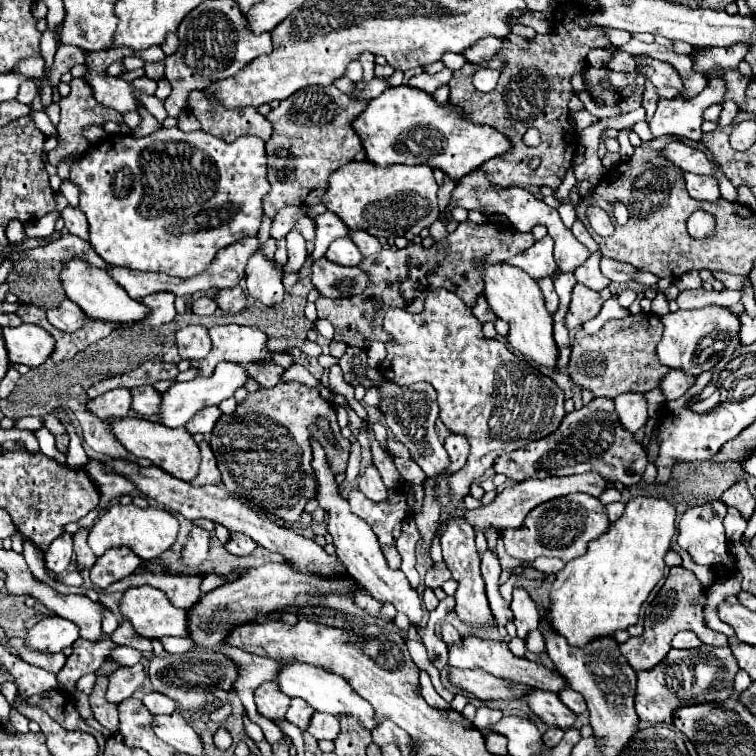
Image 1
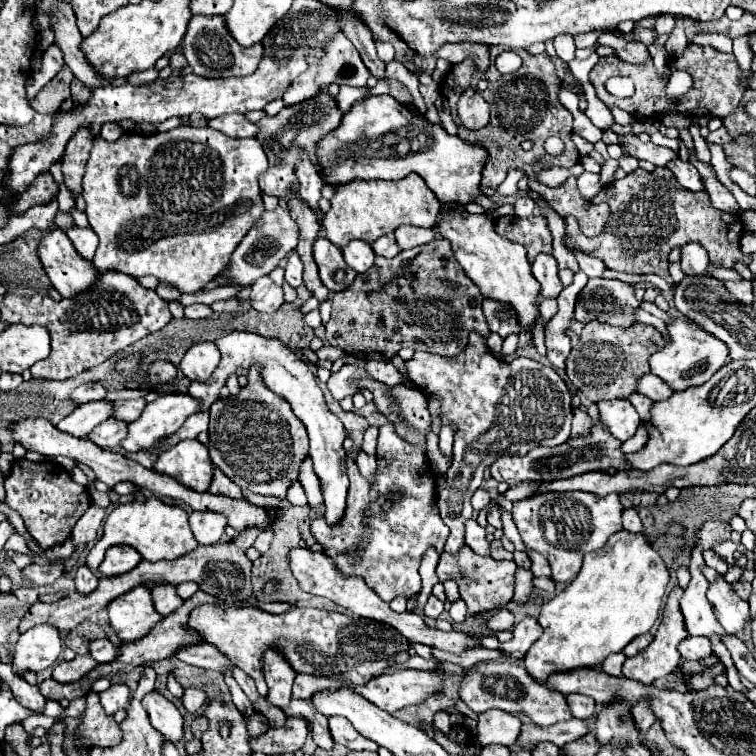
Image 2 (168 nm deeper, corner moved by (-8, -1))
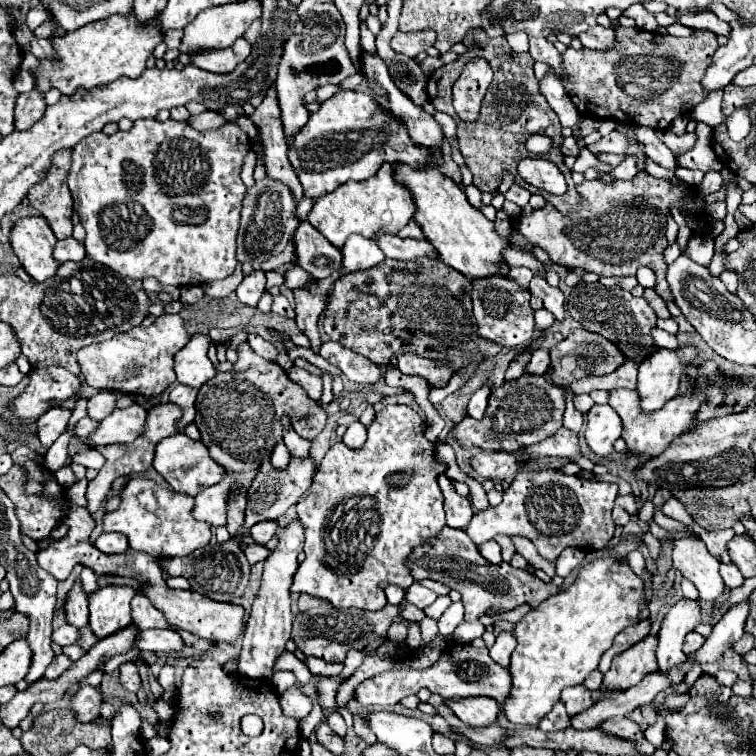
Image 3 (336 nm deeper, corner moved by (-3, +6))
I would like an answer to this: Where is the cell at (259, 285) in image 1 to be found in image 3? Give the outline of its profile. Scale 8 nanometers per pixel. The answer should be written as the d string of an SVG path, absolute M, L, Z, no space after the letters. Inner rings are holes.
M261 268L245 274L241 284L237 286L237 298L247 306L257 306L257 300L265 292L265 272Z

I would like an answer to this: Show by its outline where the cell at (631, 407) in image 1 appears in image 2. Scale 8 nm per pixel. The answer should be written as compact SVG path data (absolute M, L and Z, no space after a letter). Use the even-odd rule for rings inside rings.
M616 399L616 401L600 401L598 411L602 421L608 425L610 433L616 439L630 439L636 429L640 427L640 415L636 413L634 405L628 399Z

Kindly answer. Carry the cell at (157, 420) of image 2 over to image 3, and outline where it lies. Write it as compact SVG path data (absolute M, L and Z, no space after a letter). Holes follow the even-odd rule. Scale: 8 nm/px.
M129 406L129 408L115 408L113 414L109 414L105 420L99 422L97 432L87 438L89 448L105 446L105 444L129 444L133 442L141 432L145 424L147 410L143 406Z

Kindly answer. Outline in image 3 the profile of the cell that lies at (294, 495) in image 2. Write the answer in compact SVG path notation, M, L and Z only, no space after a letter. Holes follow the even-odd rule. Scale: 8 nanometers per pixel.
M279 441L275 446L270 461L273 468L277 470L286 470L289 463L289 451L283 441Z

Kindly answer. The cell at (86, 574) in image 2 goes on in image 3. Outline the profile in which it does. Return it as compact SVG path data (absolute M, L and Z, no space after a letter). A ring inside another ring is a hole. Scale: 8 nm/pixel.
M75 582L67 600L67 622L75 628L83 628L87 626L87 616L89 616L87 594L81 590L81 582Z

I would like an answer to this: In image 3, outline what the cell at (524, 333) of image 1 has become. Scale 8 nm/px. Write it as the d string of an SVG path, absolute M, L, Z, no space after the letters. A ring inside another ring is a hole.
M393 164L393 176L397 182L407 184L405 188L413 192L413 220L419 224L425 238L433 244L447 266L455 268L463 276L469 276L471 280L497 274L499 262L503 262L501 250L507 246L507 242L493 230L493 222L489 222L477 208L467 202L463 188L459 188L437 166L429 164L425 168Z

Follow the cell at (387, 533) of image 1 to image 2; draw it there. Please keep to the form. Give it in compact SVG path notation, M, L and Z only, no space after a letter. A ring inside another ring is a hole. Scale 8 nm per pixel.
M384 425L384 427L380 427L376 457L378 457L378 477L376 477L376 483L372 483L372 485L360 475L356 463L352 459L348 459L350 489L348 489L348 509L344 513L342 523L338 527L330 527L324 521L324 517L318 517L310 523L310 529L312 529L314 537L318 539L318 543L324 545L324 551L336 561L336 565L340 565L342 571L346 571L350 575L362 575L364 581L370 587L374 587L374 591L384 601L390 603L396 595L410 597L420 589L420 575L418 575L420 559L430 545L434 545L438 549L438 553L442 553L442 547L448 537L448 527L440 519L438 507L434 505L436 479L434 479L434 471L430 469L430 465L426 461L424 451L420 447L414 447L414 445L408 445L406 441L402 441L396 435L394 425Z

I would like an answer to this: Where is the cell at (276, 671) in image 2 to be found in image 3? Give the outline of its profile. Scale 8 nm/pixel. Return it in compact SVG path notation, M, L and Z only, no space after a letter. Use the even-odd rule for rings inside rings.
M299 518L291 520L285 528L279 528L277 532L277 546L269 552L265 558L265 570L263 570L263 582L257 592L255 602L251 604L249 618L245 622L245 634L243 634L243 650L239 656L239 672L251 678L269 678L273 674L275 660L281 652L285 652L285 644L291 638L291 600L289 600L289 588L293 582L293 576L297 572L297 556L303 550L303 524Z

